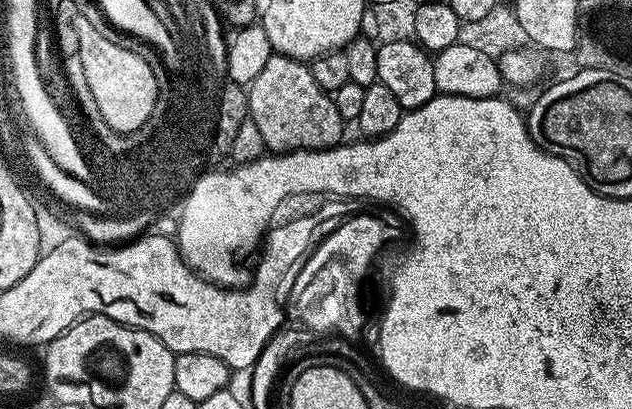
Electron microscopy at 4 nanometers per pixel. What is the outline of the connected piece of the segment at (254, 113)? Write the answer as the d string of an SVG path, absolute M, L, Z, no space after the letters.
M273 55L266 59L266 67L247 86L247 116L262 134L265 150L293 153L295 149L332 149L345 140L346 122L334 107L332 94L314 80L311 68L293 57Z

